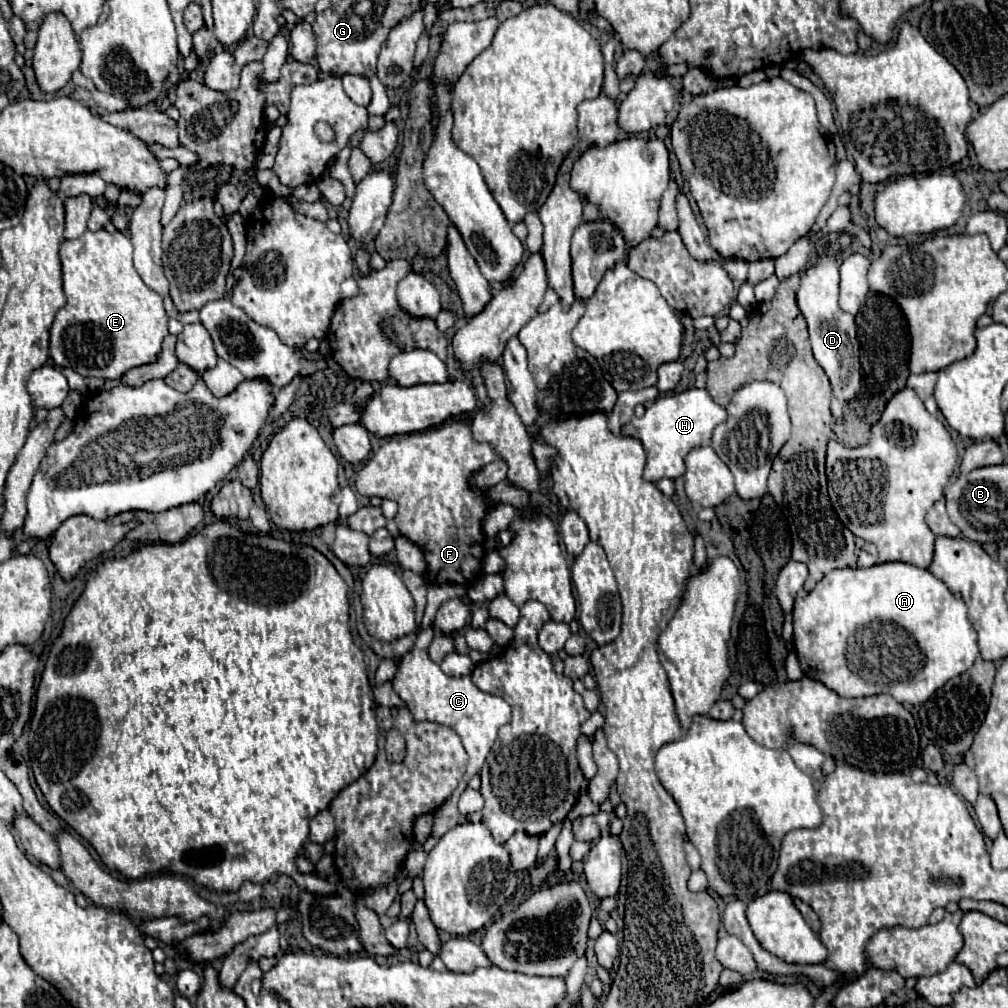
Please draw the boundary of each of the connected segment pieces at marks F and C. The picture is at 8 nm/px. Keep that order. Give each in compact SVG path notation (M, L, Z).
M450 420L440 426L428 428L424 432L404 434L404 436L396 436L384 442L378 448L378 452L366 462L366 466L358 472L356 490L364 496L392 498L398 502L398 514L394 520L400 532L424 550L426 564L428 564L424 578L428 582L434 582L434 584L456 582L456 584L468 586L472 580L476 580L478 570L482 566L482 558L484 558L482 520L488 510L484 492L472 490L468 478L474 470L482 468L488 462L494 462L496 458L498 456L490 444L480 444L472 438L468 424Z
M426 628L426 630L422 630L418 634L418 640L414 642L414 648L402 656L398 674L392 680L392 684L394 684L396 694L406 702L408 710L412 712L412 716L418 722L432 720L432 722L450 726L462 738L464 748L468 752L468 768L466 768L466 774L464 774L462 782L458 784L454 794L442 804L442 808L434 814L432 836L442 838L450 828L454 828L458 824L458 818L460 818L458 798L460 798L460 794L468 786L470 778L480 772L488 752L492 750L492 744L494 744L494 740L498 736L500 726L510 722L510 704L504 698L498 698L494 694L486 694L486 692L478 690L472 684L470 676L462 676L462 678L446 676L440 670L440 666L434 660L430 660L430 656L428 656L430 642L432 642L432 628Z

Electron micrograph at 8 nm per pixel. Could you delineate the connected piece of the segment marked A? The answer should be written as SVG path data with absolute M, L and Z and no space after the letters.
M884 562L870 568L838 568L826 574L808 596L796 598L794 646L804 674L820 680L836 694L858 698L888 692L900 704L912 706L924 704L938 688L966 672L980 656L976 630L968 618L964 600L956 598L930 570L906 562Z

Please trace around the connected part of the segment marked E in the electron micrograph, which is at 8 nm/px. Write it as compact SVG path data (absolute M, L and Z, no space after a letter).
M86 230L76 240L66 240L60 246L62 262L62 288L66 294L66 306L58 310L50 328L52 360L60 366L68 366L84 378L108 378L116 380L124 372L136 366L152 364L158 360L160 344L168 336L168 316L162 306L162 296L152 292L138 276L132 264L132 242L122 232L90 232Z

